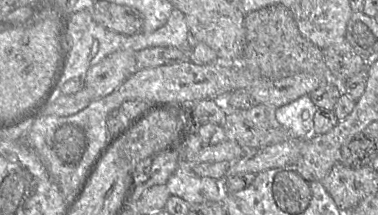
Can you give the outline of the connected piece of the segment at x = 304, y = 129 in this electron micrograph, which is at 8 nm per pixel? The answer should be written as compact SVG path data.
M303 95L293 102L276 108L277 121L289 132L289 136L305 139L313 133L314 115L318 108L309 95Z

